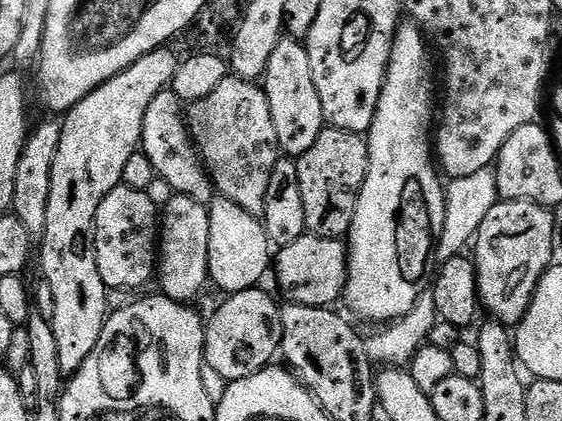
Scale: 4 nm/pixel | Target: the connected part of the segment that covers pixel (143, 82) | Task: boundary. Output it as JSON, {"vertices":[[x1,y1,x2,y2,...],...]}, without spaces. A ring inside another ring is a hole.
{"vertices":[[166,45,155,49,151,53,147,53,143,57,139,57,139,61,135,61,135,65,131,65,127,69,123,69,123,73,119,73,115,77,111,77,111,81,107,81,103,85,99,85,87,97,83,97,83,101,79,101,70,111,64,112,63,122,61,123,61,136,59,137,59,149,55,152,55,165,51,165,51,197,47,201,47,229,43,233,43,237,39,241,39,255,41,251,41,271,43,274,43,282,51,285,51,297,55,301,55,313,51,320,53,324,53,332,55,333,55,341,59,349,59,365,61,366,62,376,72,377,83,365,83,361,87,361,87,357,91,357,91,349,95,349,95,345,99,341,99,337,105,328,105,320,110,314,109,299,107,289,103,285,103,277,99,277,99,265,97,264,97,254,95,253,95,245,93,244,93,230,95,229,95,213,99,213,99,205,103,205,103,197,107,197,107,193,111,193,111,189,122,186,123,169,126,168,133,154,139,151,141,146,141,134,143,133,143,117,147,117,147,109,151,106,151,101,155,101,155,97,160,91,166,90,172,84,175,73,177,72,177,64,179,55,173,52,172,46]]}

